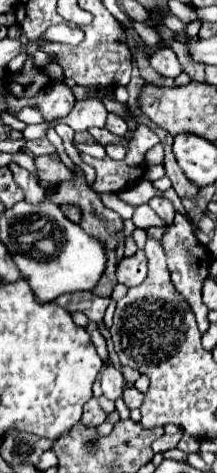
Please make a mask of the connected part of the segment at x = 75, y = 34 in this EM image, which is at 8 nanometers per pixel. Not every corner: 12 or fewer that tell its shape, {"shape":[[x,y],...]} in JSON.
{"shape":[[68,23],[50,27],[44,35],[54,43],[78,45],[80,27]]}

